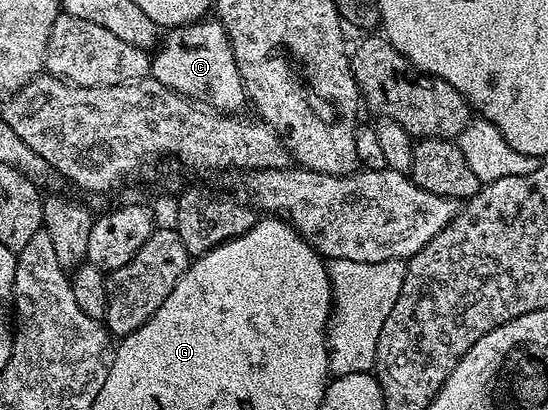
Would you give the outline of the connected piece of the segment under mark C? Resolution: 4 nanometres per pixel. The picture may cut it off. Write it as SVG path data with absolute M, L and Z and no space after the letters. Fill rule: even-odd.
M200 19L168 28L151 57L149 75L183 97L201 101L220 113L239 115L244 112L243 105L248 104L247 92L237 71L237 59L233 59L229 35L225 35L225 27L217 19Z

